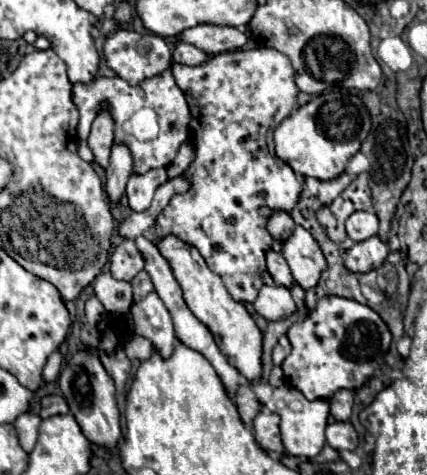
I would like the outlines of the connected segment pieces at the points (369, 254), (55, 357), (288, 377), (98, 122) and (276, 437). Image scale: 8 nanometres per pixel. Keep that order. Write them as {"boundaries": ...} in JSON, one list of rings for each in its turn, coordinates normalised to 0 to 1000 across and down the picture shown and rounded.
{"boundaries":[[[[871,497],[852,509],[829,514],[820,526],[810,526],[806,556],[824,573],[867,573],[899,556],[909,531],[913,531],[909,514],[885,497]]],[[[126,741],[126,745],[112,754],[112,762],[108,762],[103,779],[98,779],[98,813],[126,808],[126,804],[136,800],[136,787],[141,787],[141,762],[145,762],[141,741]]],[[[796,623],[754,627],[740,640],[740,648],[721,661],[721,669],[698,674],[693,682],[679,686],[670,707],[684,724],[684,741],[660,762],[665,800],[684,817],[703,821],[721,842],[773,842],[801,817],[810,817],[810,821],[848,817],[857,808],[857,800],[871,796],[876,783],[899,762],[899,745],[909,741],[913,720],[918,720],[913,691],[867,644],[815,632],[815,627],[796,627]]],[[[244,215],[234,223],[225,253],[215,257],[215,274],[211,274],[211,286],[206,286],[206,307],[215,312],[225,341],[244,354],[253,349],[262,295],[267,295],[267,253],[262,253],[253,219]]],[[[609,867],[595,880],[595,918],[600,931],[623,947],[623,952],[651,952],[665,956],[665,939],[656,926],[656,876],[637,867]]]]}

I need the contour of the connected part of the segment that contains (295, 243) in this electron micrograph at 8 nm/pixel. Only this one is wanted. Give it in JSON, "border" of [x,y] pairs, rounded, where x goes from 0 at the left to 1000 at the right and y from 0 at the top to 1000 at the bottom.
{"border":[[[693,476],[674,509],[660,514],[660,539],[670,543],[689,589],[712,611],[735,606],[768,560],[745,509],[707,476]]]}

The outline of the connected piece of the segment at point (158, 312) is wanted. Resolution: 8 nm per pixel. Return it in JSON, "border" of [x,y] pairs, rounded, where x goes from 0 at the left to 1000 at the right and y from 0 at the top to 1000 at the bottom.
{"border":[[[365,615],[347,619],[323,640],[314,640],[304,648],[304,657],[314,669],[314,699],[347,712],[356,720],[361,737],[384,758],[393,758],[407,741],[412,707],[407,707],[398,657],[389,653],[389,644],[370,627],[370,619]]]}

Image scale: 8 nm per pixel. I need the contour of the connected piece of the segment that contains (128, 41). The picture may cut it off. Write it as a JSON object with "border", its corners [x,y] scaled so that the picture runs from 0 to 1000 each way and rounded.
{"border":[[[272,63],[244,93],[244,118],[253,143],[262,143],[281,164],[290,164],[304,181],[328,177],[342,164],[356,164],[375,156],[379,147],[398,143],[403,135],[403,109],[379,76],[365,72],[323,72],[314,63]]]}

